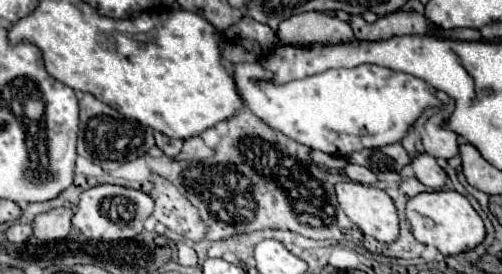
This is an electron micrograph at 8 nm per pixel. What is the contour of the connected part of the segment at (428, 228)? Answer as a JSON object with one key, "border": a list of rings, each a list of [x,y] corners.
{"border":[[[455,190],[423,192],[407,202],[407,220],[411,222],[413,236],[429,246],[435,246],[443,256],[455,256],[473,250],[485,240],[485,224],[475,212],[471,202]]]}

